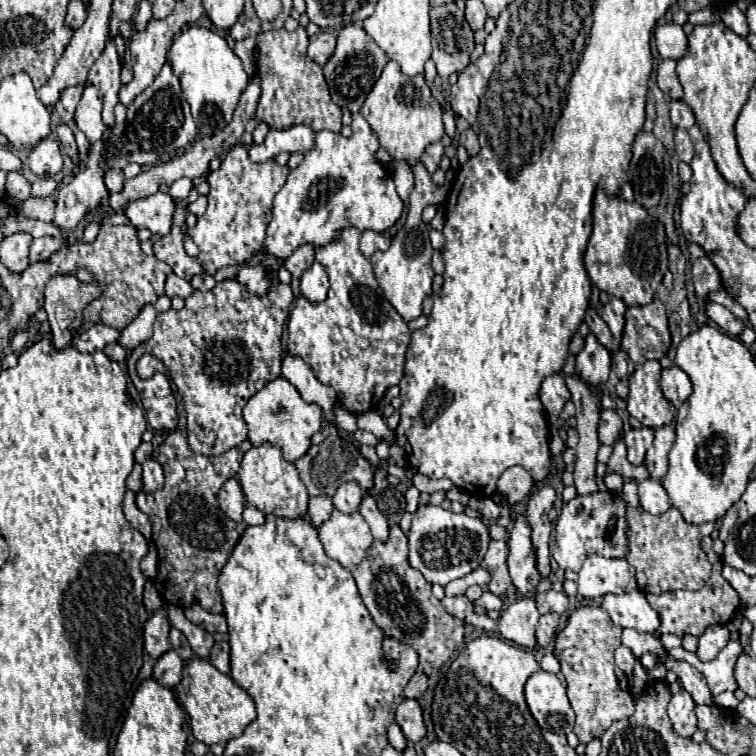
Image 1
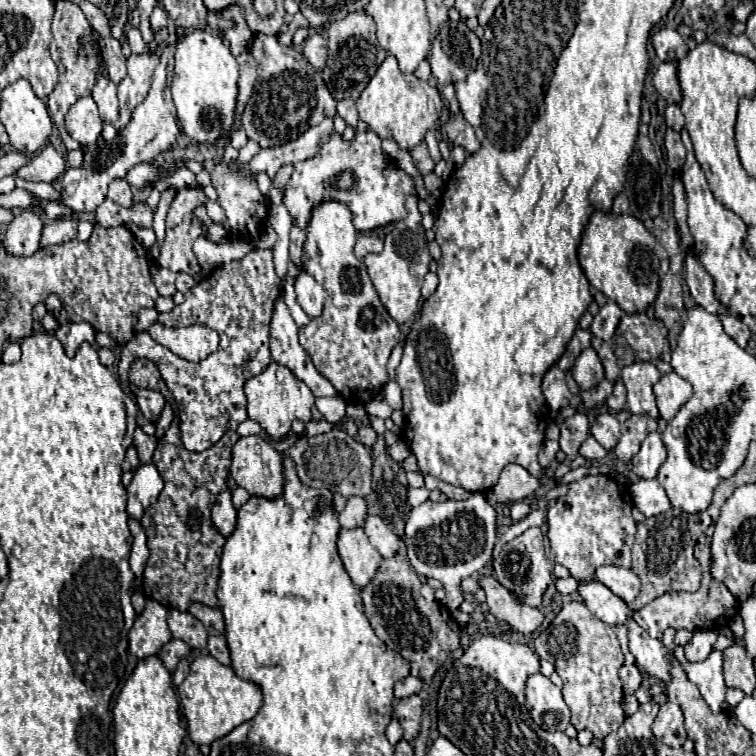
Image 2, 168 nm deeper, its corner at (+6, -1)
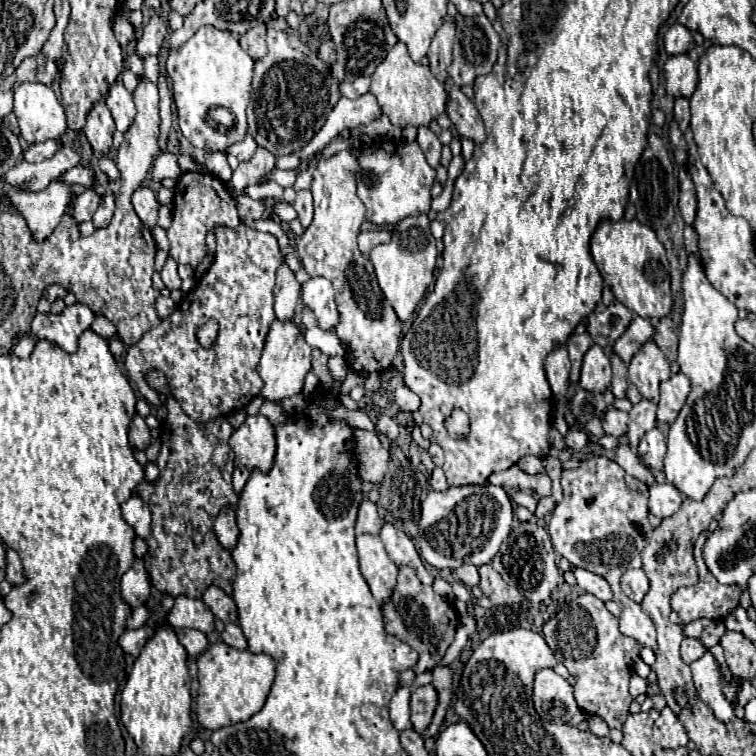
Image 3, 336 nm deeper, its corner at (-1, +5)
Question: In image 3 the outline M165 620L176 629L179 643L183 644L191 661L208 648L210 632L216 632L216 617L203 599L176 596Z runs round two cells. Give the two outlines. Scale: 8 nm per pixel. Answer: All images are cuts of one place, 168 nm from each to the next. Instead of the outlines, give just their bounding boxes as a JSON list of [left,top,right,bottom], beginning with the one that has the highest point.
[[165,596,216,636],[176,628,210,661]]

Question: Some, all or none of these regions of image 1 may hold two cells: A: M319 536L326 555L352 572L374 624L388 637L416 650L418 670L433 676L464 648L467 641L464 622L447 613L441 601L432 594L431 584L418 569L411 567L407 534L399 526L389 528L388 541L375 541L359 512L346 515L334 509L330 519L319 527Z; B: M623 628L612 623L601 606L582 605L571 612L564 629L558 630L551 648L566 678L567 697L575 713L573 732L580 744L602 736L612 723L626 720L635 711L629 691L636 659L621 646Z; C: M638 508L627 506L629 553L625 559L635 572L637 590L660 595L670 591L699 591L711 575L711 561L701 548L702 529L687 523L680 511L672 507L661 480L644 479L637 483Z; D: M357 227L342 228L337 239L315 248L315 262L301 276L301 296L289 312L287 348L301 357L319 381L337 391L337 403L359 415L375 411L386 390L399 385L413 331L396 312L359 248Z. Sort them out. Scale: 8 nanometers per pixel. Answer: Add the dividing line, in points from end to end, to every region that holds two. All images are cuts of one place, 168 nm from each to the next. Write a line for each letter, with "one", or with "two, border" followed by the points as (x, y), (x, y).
A: two, border (375, 541), (368, 554), (350, 571)
B: two, border (621, 646), (614, 651), (614, 661), (627, 676), (628, 680)
C: two, border (640, 506), (652, 514), (659, 514), (672, 507)
D: two, border (315, 262), (323, 267), (328, 279), (325, 299), (314, 303), (300, 296)

